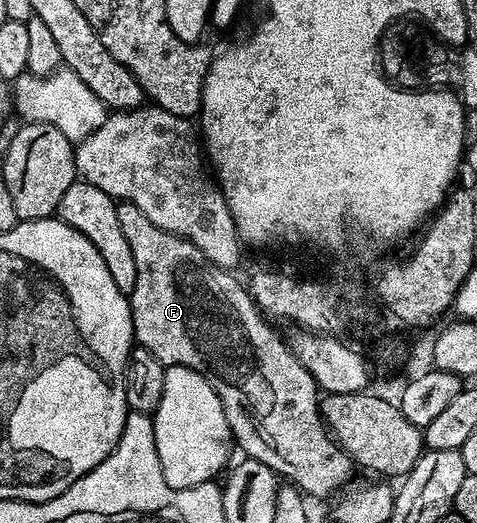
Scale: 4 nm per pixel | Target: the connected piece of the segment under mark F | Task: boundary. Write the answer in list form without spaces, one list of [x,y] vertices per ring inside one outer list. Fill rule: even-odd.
[[[118,203],[117,213],[119,214],[119,226],[123,226],[123,234],[127,238],[127,246],[131,246],[131,254],[135,254],[135,290],[128,293],[129,309],[131,310],[131,318],[133,319],[133,339],[140,347],[145,348],[150,354],[163,365],[175,365],[190,367],[191,370],[198,371],[199,374],[206,379],[206,382],[214,388],[216,394],[222,400],[223,410],[226,411],[227,422],[230,424],[232,439],[235,441],[236,447],[245,451],[244,455],[250,460],[258,460],[263,462],[263,466],[272,468],[278,477],[285,476],[290,485],[294,488],[301,489],[306,497],[312,496],[329,496],[341,491],[350,480],[355,476],[355,465],[352,458],[339,447],[337,441],[329,435],[329,430],[325,426],[324,420],[321,419],[321,405],[319,403],[319,389],[317,383],[311,378],[311,374],[299,362],[299,358],[295,358],[295,354],[289,349],[288,343],[284,339],[273,333],[274,325],[263,315],[260,308],[250,296],[248,287],[244,283],[241,284],[233,277],[232,271],[215,266],[215,262],[211,262],[203,254],[203,250],[199,250],[199,246],[195,246],[191,242],[187,242],[187,238],[171,234],[167,230],[163,230],[159,226],[155,226],[155,222],[151,222],[151,218],[147,218],[147,214],[143,214],[143,210],[139,210],[139,206]]]

